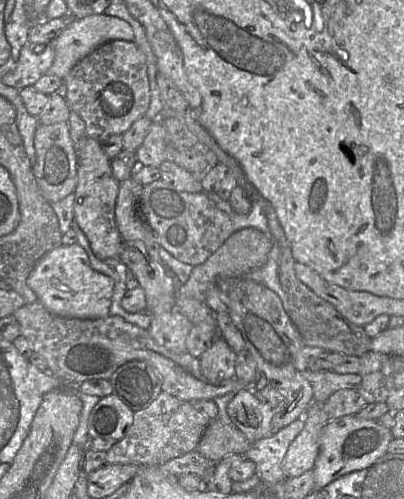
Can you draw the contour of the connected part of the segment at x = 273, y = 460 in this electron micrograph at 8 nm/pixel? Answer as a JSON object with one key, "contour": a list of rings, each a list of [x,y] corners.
{"contour":[[[300,417],[269,437],[257,440],[245,453],[245,458],[256,465],[256,474],[260,482],[277,483],[286,478],[281,462],[292,441],[304,428],[304,419]]]}

